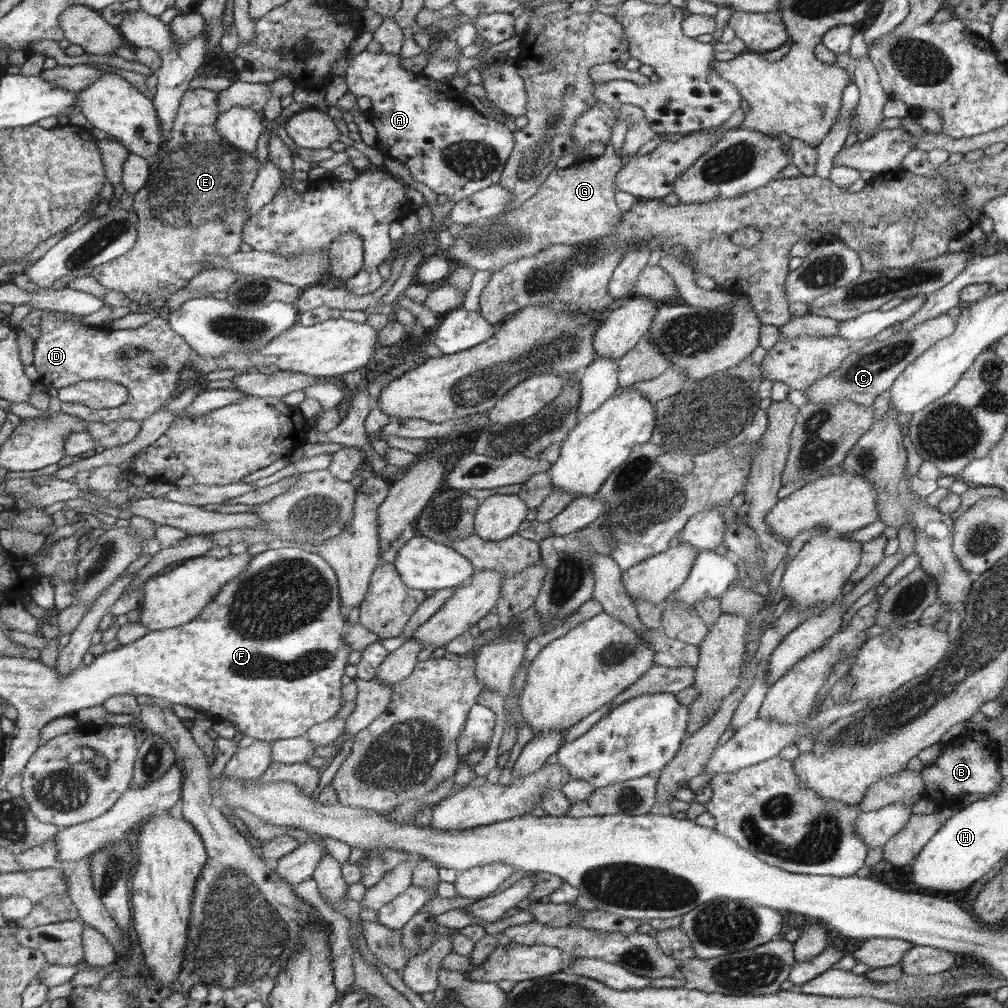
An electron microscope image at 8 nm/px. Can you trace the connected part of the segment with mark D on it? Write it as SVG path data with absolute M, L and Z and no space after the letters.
M52 311L42 314L40 320L40 336L35 339L33 346L33 365L39 374L38 382L48 389L60 389L82 380L111 380L127 388L127 401L118 408L100 410L90 410L90 407L78 408L78 414L82 414L80 418L86 418L90 422L108 424L124 419L141 422L147 419L168 404L168 400L172 398L172 390L176 388L176 376L180 376L180 370L193 359L190 356L192 347L185 337L174 332L174 329L170 328L169 321L160 316L144 325L141 324L138 328L128 330L109 330L86 325L76 315L69 315L63 320Z

